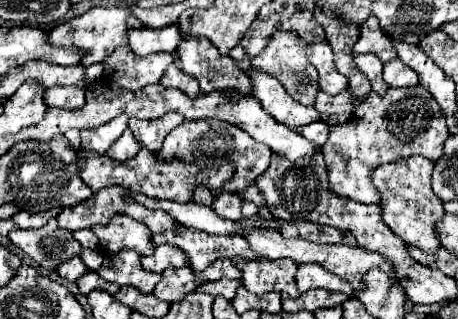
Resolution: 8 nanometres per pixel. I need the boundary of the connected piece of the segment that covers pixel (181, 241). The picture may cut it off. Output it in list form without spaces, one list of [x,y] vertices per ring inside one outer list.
[[[178,227],[168,229],[162,233],[152,233],[152,245],[174,245],[182,249],[188,257],[188,267],[192,271],[204,271],[208,265],[212,265],[216,259],[222,257],[250,257],[254,259],[252,249],[248,247],[248,241],[240,235],[208,235],[204,231],[192,229],[192,227]]]

